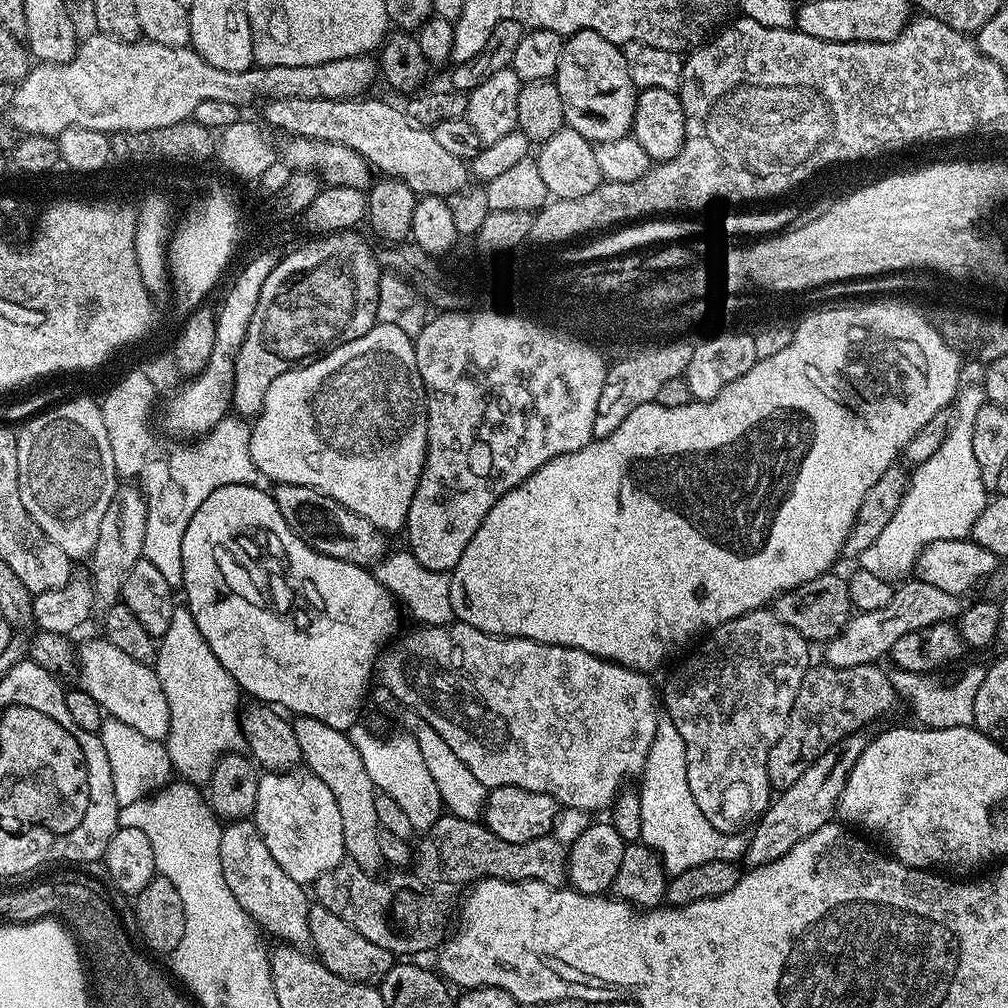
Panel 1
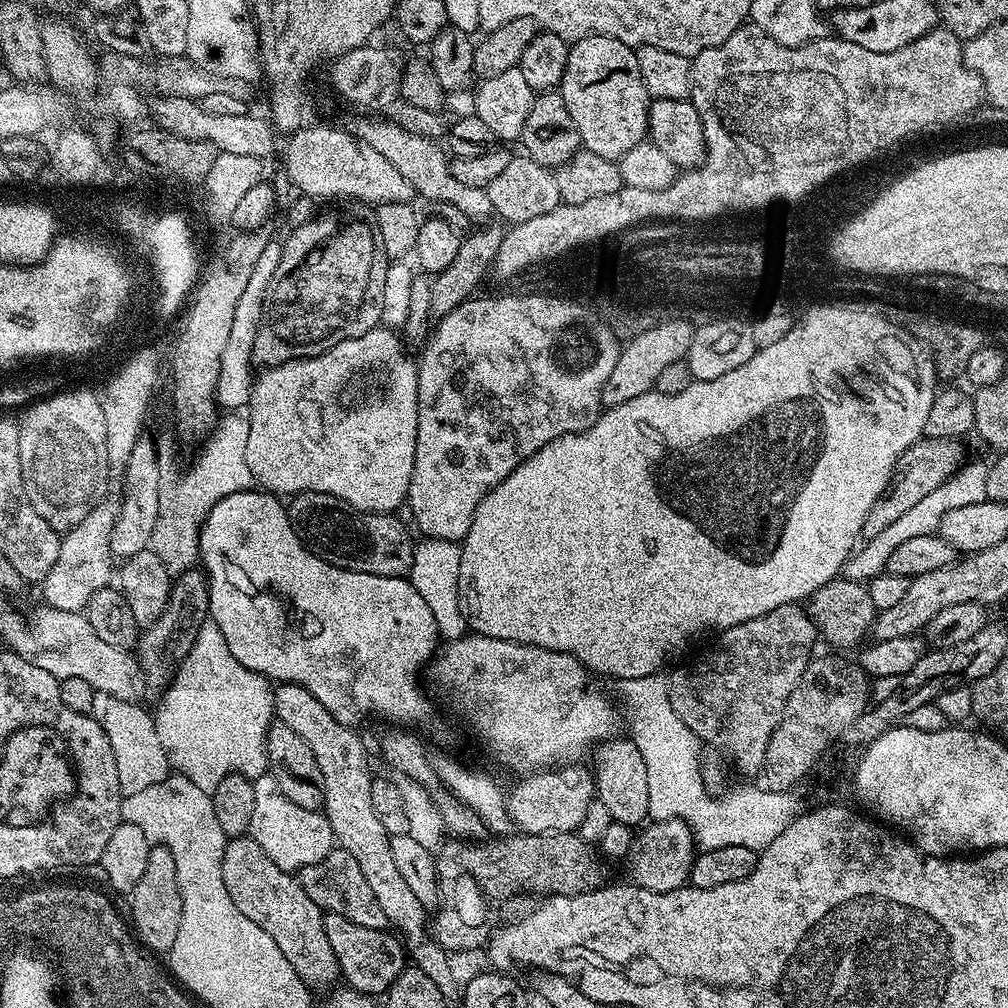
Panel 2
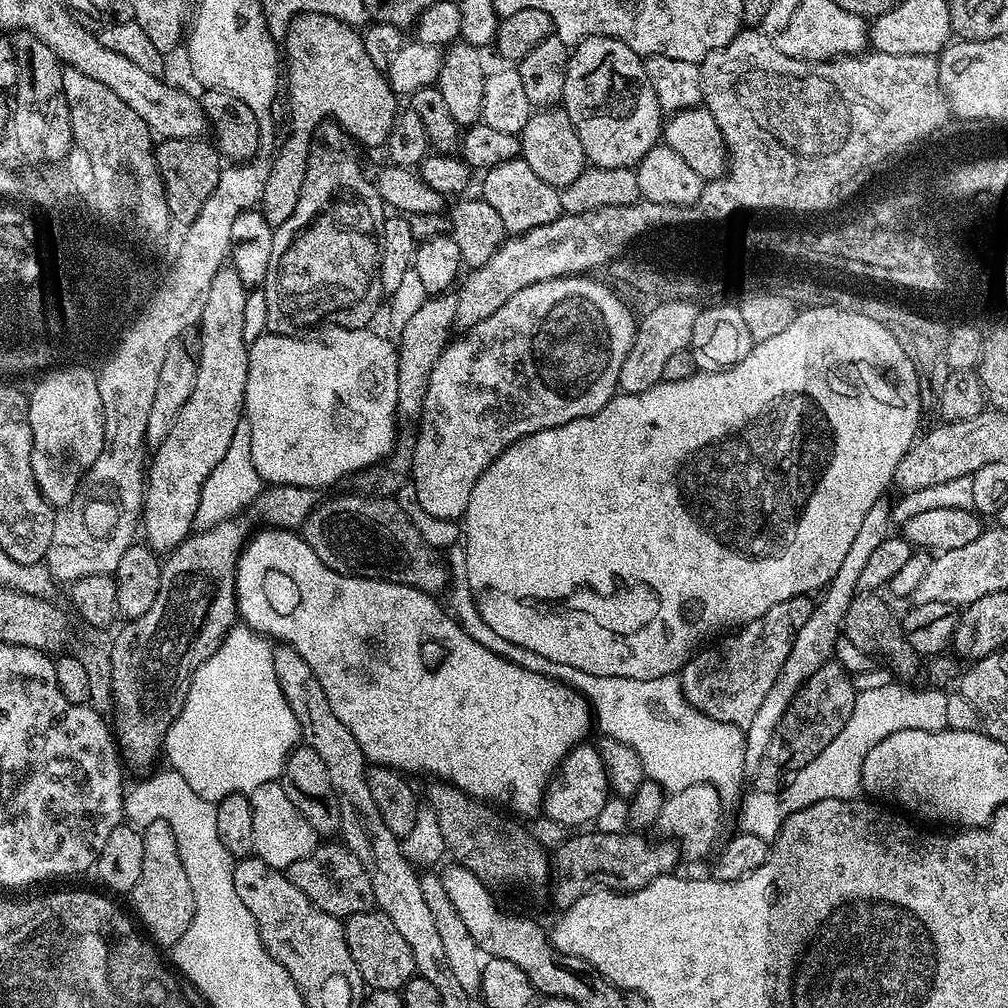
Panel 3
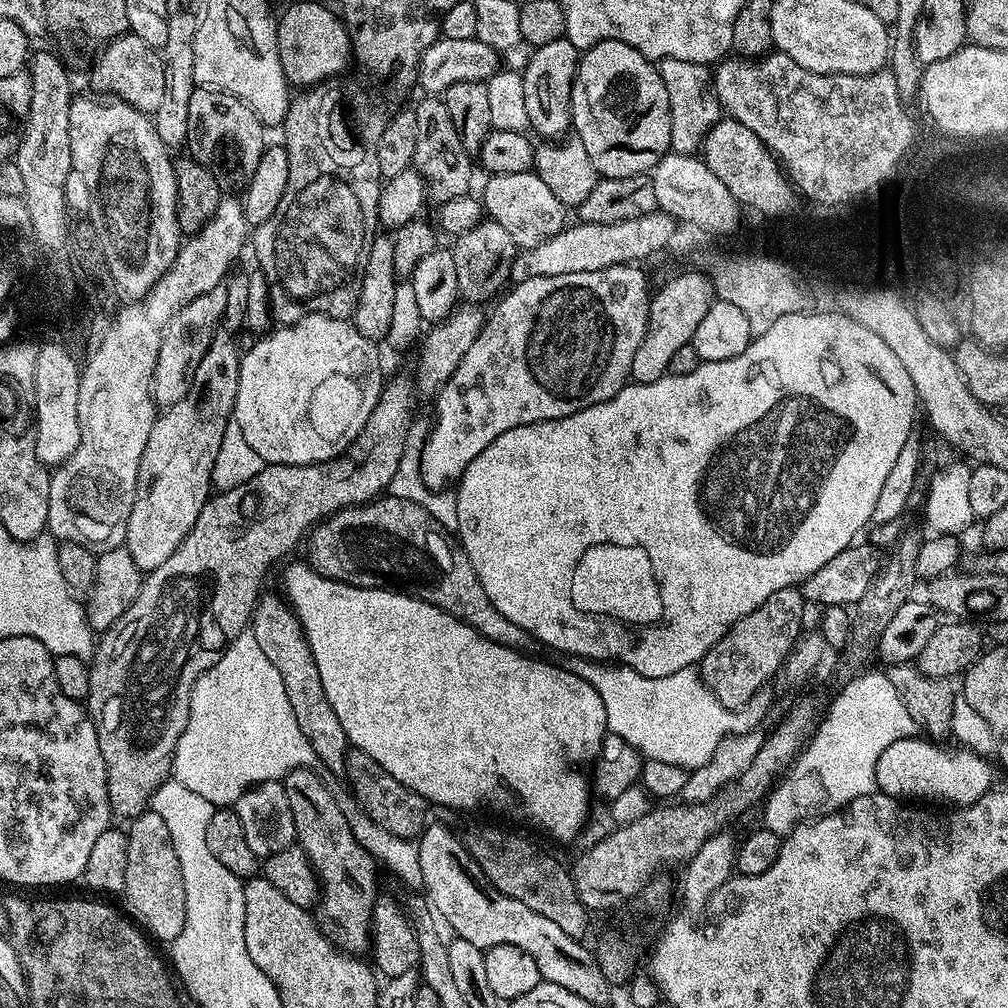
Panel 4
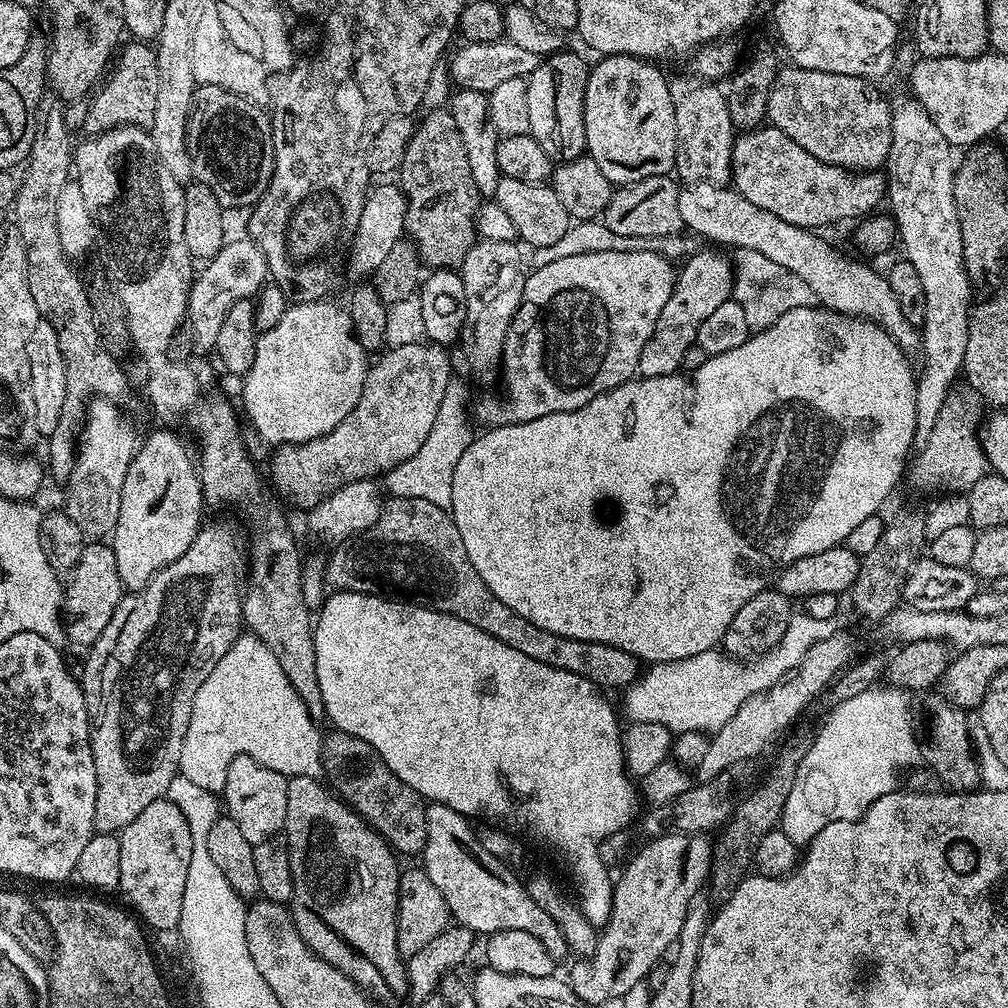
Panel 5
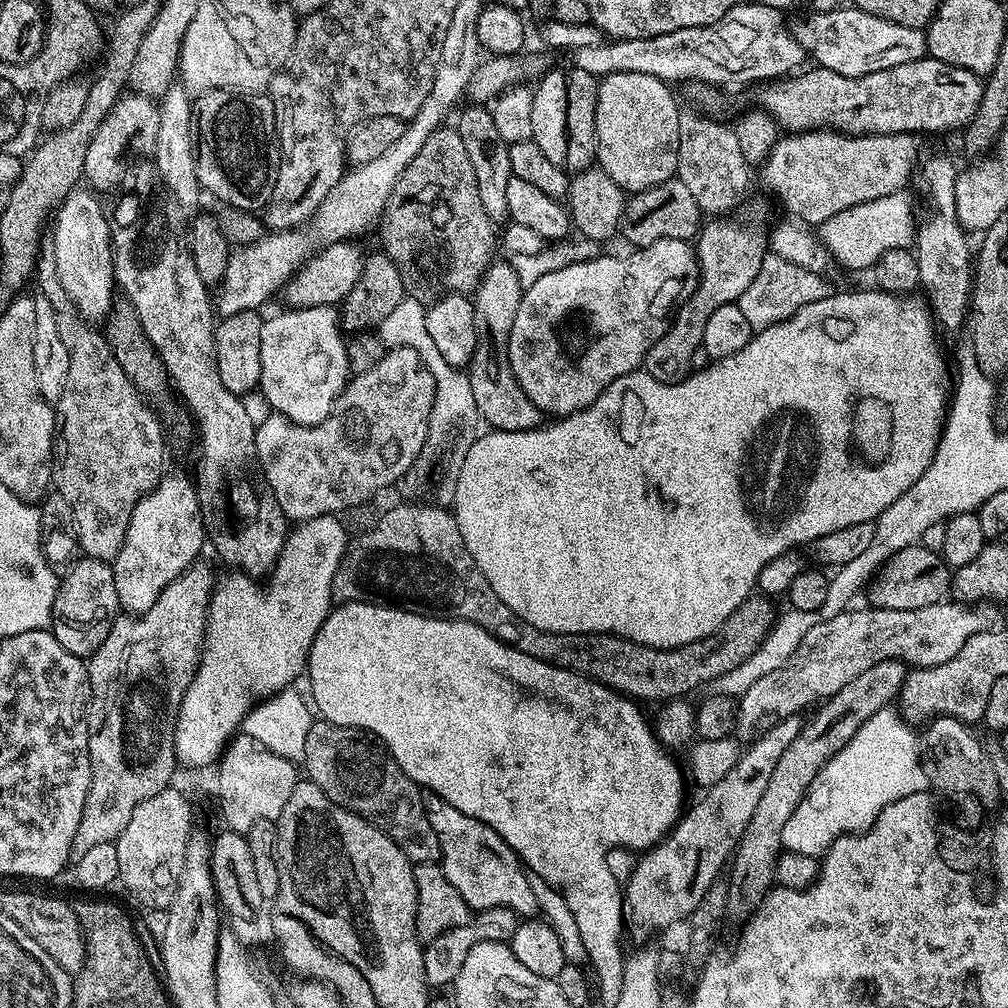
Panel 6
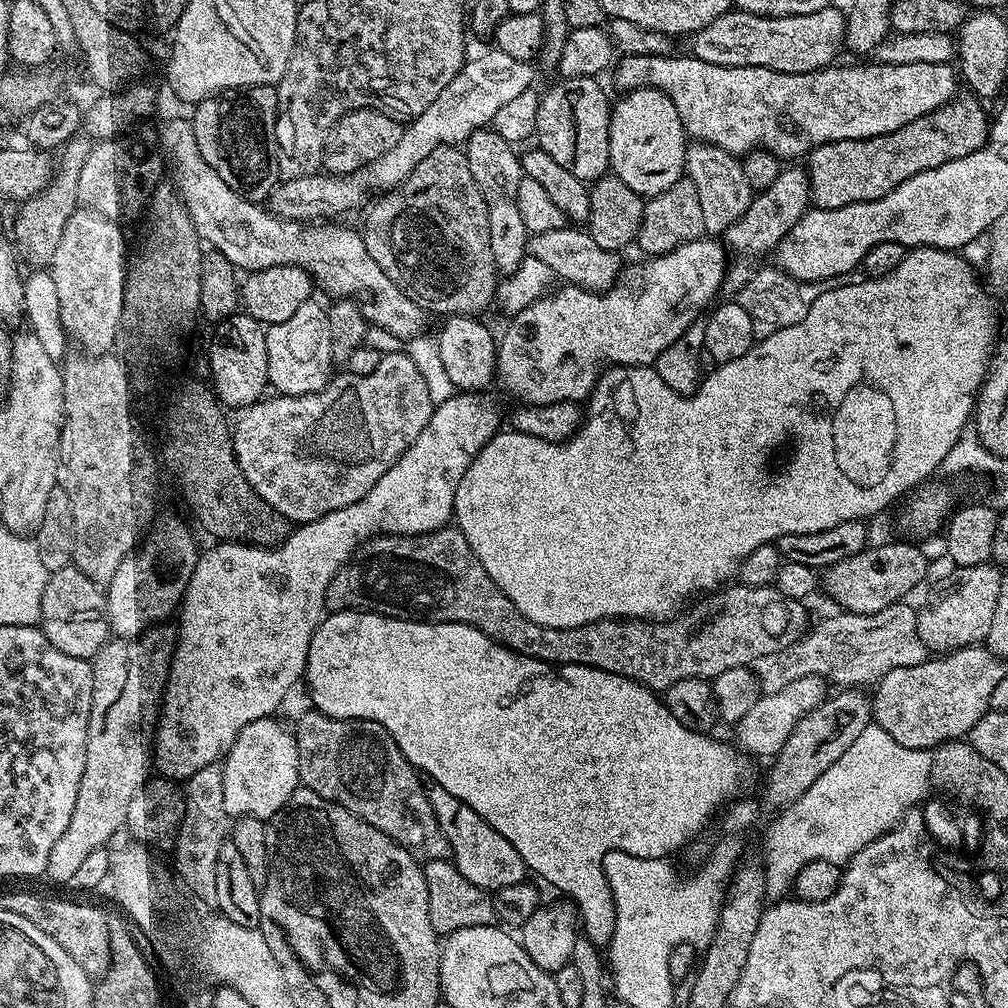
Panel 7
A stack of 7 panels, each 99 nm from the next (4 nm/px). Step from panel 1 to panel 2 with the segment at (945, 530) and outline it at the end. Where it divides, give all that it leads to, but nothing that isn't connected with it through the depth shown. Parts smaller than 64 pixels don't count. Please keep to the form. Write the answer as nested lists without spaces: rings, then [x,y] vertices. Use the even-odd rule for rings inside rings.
[[[965,463],[956,475],[948,479],[942,486],[938,486],[938,490],[926,494],[926,498],[922,498],[922,502],[910,506],[910,510],[906,510],[906,514],[902,514],[902,518],[898,518],[898,522],[893,522],[888,529],[882,530],[882,534],[878,534],[878,538],[867,541],[863,545],[864,549],[861,547],[859,550],[853,551],[852,555],[848,557],[846,565],[847,579],[867,582],[873,576],[879,576],[887,569],[890,554],[894,554],[894,550],[898,550],[898,546],[902,546],[902,542],[907,542],[909,538],[918,538],[918,534],[933,535],[944,521],[944,517],[949,516],[954,510],[958,510],[962,506],[970,506],[970,502],[986,500],[987,473],[987,463]]]

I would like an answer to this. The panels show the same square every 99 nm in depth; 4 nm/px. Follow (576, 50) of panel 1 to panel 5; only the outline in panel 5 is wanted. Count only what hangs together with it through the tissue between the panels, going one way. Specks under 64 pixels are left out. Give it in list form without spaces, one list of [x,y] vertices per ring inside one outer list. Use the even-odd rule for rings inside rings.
[[[606,56],[597,61],[588,69],[584,95],[587,155],[598,162],[598,170],[606,174],[613,186],[669,175],[676,167],[676,127],[674,102],[670,98],[666,76],[652,65],[655,63],[639,56]]]

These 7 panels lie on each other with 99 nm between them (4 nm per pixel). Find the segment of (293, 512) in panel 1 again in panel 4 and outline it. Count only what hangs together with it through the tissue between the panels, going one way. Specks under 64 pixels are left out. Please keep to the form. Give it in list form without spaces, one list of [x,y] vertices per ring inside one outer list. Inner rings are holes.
[[[384,494],[366,504],[343,508],[333,516],[319,521],[307,537],[306,548],[307,544],[307,563],[311,564],[317,574],[328,580],[337,580],[359,588],[390,588],[394,592],[404,592],[422,602],[438,606],[446,614],[458,618],[463,624],[469,624],[478,630],[478,634],[502,646],[517,650],[533,647],[534,641],[529,632],[522,630],[522,626],[514,626],[514,622],[510,622],[510,618],[504,614],[498,614],[494,602],[486,598],[486,590],[482,590],[482,582],[478,582],[478,574],[474,574],[474,566],[470,566],[470,558],[464,549],[426,509],[414,502]]]

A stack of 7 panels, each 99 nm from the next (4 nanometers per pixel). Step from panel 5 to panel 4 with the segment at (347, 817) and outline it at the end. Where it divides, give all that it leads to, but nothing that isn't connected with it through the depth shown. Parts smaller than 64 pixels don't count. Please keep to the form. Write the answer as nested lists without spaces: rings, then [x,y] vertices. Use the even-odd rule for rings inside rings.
[[[296,768],[284,777],[282,783],[286,790],[286,802],[290,802],[290,814],[294,814],[294,830],[296,831],[295,843],[306,854],[311,862],[312,869],[316,872],[316,879],[320,881],[320,898],[318,901],[318,923],[320,929],[329,936],[344,952],[364,954],[369,951],[372,939],[372,911],[376,905],[378,889],[376,889],[376,871],[378,865],[354,838],[342,810],[338,810],[336,799],[323,779],[310,768]]]

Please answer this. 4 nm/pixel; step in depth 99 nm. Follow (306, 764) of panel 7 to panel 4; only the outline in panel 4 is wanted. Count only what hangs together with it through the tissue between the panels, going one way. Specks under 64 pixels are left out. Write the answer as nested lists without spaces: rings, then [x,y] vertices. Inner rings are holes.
[[[357,748],[349,750],[344,759],[342,776],[352,797],[360,803],[367,816],[374,818],[374,822],[382,826],[382,830],[390,834],[398,834],[398,838],[407,840],[416,840],[424,831],[426,821],[429,819],[427,818],[428,811],[430,811],[429,805],[414,790],[402,786],[398,778],[386,774],[386,770],[382,770],[382,766],[378,766],[378,762],[370,758],[370,754]]]

